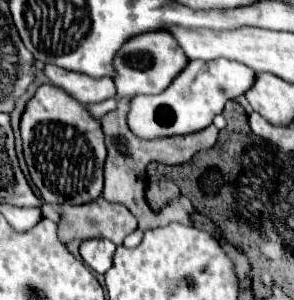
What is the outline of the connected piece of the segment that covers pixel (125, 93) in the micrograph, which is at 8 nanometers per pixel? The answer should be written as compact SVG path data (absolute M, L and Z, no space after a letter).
M148 31L146 35L134 35L116 51L116 59L112 61L112 67L116 67L116 85L118 93L122 97L132 97L138 93L144 95L158 95L162 93L172 79L182 71L182 67L188 63L188 57L180 49L180 45L174 41L172 35L164 31Z

